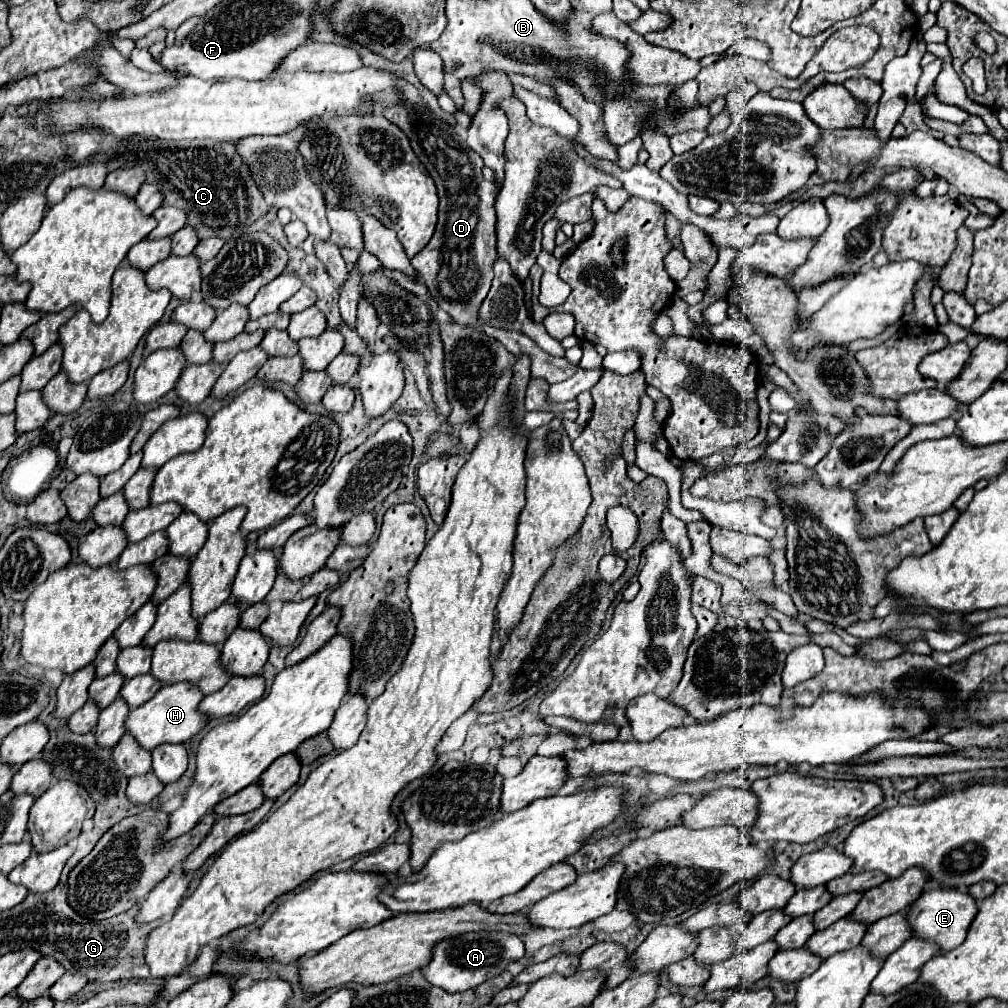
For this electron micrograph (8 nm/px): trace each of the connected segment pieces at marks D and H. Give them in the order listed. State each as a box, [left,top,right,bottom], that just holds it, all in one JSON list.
[[383,97,577,385],[125,683,207,751]]

